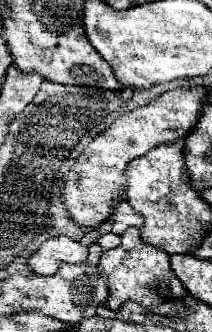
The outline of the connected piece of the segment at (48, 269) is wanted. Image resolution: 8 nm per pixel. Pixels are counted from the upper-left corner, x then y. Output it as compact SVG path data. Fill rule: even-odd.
M54 237L42 243L42 247L28 259L28 265L38 275L54 275L62 263L86 263L88 247L82 247L70 237Z

